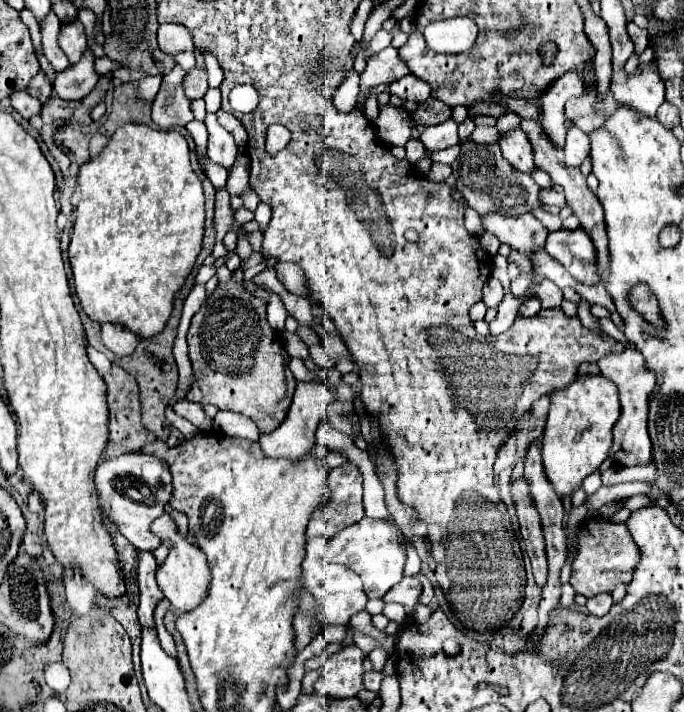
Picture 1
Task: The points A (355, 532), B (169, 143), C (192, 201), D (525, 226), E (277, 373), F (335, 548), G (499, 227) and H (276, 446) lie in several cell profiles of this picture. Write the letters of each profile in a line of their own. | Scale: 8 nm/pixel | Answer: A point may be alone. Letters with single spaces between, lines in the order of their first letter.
A F
B C
D G
E
H

